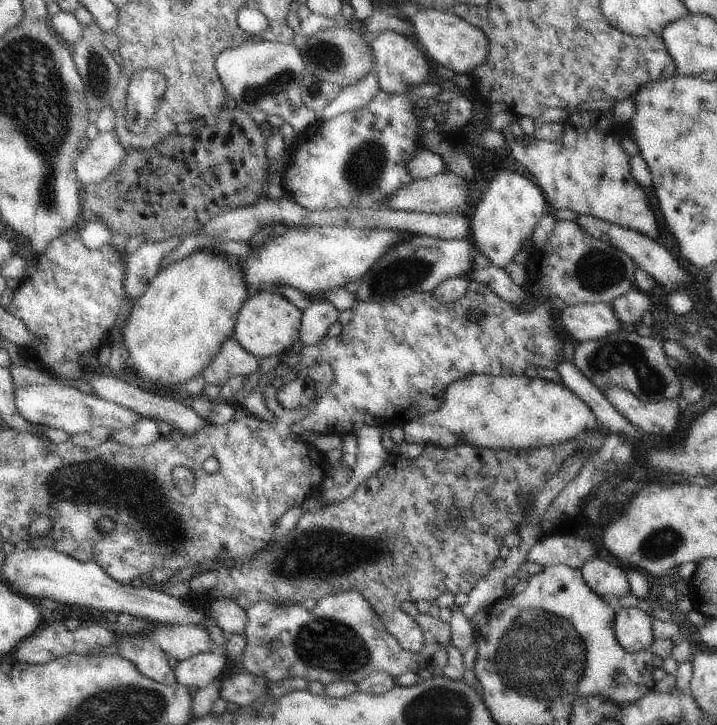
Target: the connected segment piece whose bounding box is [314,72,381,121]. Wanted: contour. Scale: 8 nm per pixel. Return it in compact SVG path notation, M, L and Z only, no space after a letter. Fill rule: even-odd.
M369 72L360 82L340 90L338 96L324 110L314 111L316 119L327 121L338 114L362 109L368 106L380 91L378 76Z

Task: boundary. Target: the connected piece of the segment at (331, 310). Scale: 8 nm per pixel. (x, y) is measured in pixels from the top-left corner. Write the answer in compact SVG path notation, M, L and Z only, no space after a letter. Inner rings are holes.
M312 300L301 313L299 341L304 346L316 344L326 336L328 328L338 322L341 312L328 301Z

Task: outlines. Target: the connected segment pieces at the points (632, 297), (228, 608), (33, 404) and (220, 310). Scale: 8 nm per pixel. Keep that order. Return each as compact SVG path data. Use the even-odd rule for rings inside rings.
M634 286L624 296L613 300L611 305L615 315L627 327L634 327L642 323L642 316L652 308L652 299L648 293L643 293Z
M220 599L207 606L207 613L217 622L225 637L245 634L247 612L235 600Z
M54 378L49 385L28 385L13 388L13 401L18 412L32 424L44 425L51 429L62 429L68 434L77 435L91 431L93 428L107 426L119 431L141 421L141 416L131 408L102 399L100 396L88 395L68 384L60 384Z
M200 249L168 265L153 278L148 290L137 300L123 332L124 345L130 354L130 370L135 370L146 384L148 380L155 385L160 382L163 389L170 386L177 391L179 385L200 375L216 358L222 345L233 336L240 309L249 298L248 293L243 268L234 255Z

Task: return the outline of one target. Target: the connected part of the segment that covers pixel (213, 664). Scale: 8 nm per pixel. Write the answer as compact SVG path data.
M198 653L190 658L181 660L173 670L176 682L188 688L205 687L220 676L226 664L224 653Z

